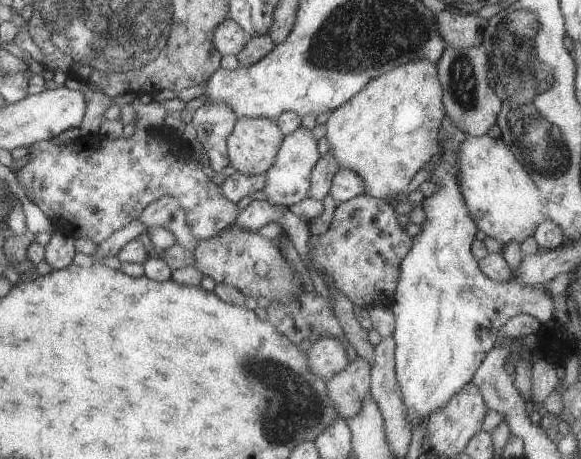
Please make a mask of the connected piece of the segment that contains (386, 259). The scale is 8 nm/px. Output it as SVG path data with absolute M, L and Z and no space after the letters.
M366 194L340 202L333 211L332 220L326 233L309 236L307 265L310 269L314 269L323 281L324 279L332 281L335 289L345 295L353 305L358 305L362 309L369 309L375 305L390 307L399 276L400 262L406 252L410 251L413 242L413 238L398 226L395 215L393 206L385 200L376 199Z

